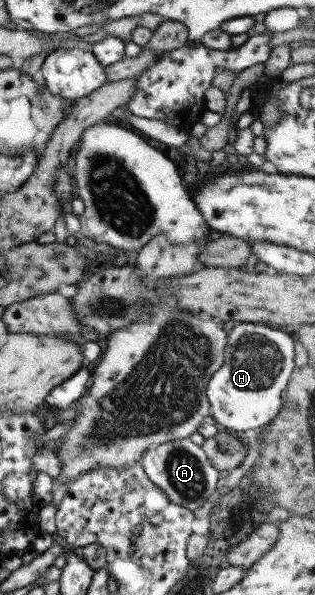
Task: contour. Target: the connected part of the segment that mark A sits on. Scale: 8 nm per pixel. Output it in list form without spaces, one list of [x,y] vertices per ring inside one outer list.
[[[178,438],[146,450],[140,462],[149,480],[168,496],[168,500],[194,511],[209,502],[220,479],[219,471],[207,458],[202,446],[189,438]]]

